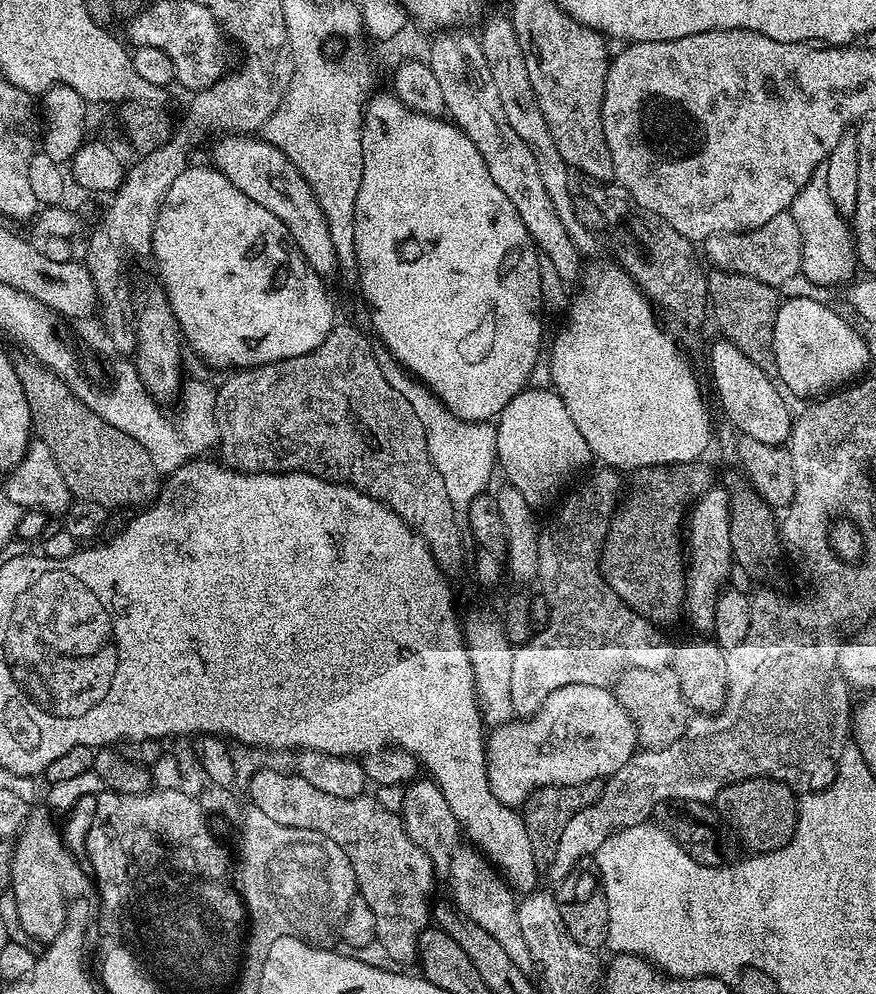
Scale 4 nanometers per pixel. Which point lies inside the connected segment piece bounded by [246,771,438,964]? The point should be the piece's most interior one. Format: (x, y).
(394, 877)

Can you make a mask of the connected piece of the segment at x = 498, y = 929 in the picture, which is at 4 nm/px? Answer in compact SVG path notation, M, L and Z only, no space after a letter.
M471 846L457 848L448 864L446 875L448 884L452 887L451 903L456 905L459 912L466 914L466 918L482 926L486 934L498 938L498 946L506 950L512 961L520 968L527 969L533 963L533 959L526 946L526 940L522 938L522 930L518 926L516 913L518 896L508 887L504 877L492 867L491 862L483 854Z

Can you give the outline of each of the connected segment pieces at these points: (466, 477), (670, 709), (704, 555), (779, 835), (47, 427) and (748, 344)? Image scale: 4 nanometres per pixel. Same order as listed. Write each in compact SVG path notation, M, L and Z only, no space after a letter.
M455 418L449 421L448 436L440 428L427 433L428 453L438 474L444 479L446 498L450 498L453 508L464 510L470 502L474 502L474 498L489 491L492 471L497 471L496 426L492 422L469 422Z
M632 668L620 675L614 691L626 714L630 714L630 718L636 723L636 742L641 749L650 752L662 750L670 746L670 742L678 742L678 738L682 738L690 719L690 709L678 686L678 678L671 671L655 672Z
M713 486L691 505L686 516L686 556L690 561L686 572L686 616L688 612L693 626L700 634L713 631L717 597L728 580L728 571L734 568L728 525L728 498L727 491L723 492L719 486Z
M754 778L726 786L716 796L714 807L720 819L738 837L739 843L752 848L748 850L756 854L773 852L786 846L796 829L797 793L777 780Z
M31 358L15 361L26 402L30 406L33 433L54 454L62 478L76 500L98 502L104 508L140 510L160 495L162 474L154 466L150 454L130 434L122 434L110 422L98 418L72 392L69 381L54 374L44 364Z
M712 270L707 273L710 316L720 327L719 335L734 342L734 346L758 366L758 370L772 374L776 370L774 358L774 322L778 307L778 292L773 285L746 278L737 272Z

